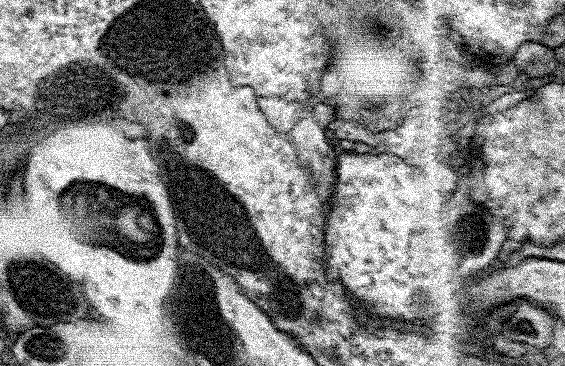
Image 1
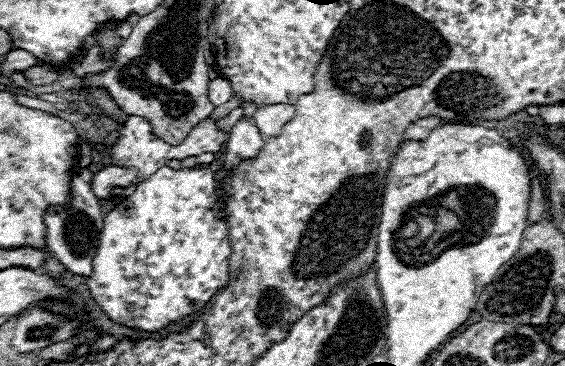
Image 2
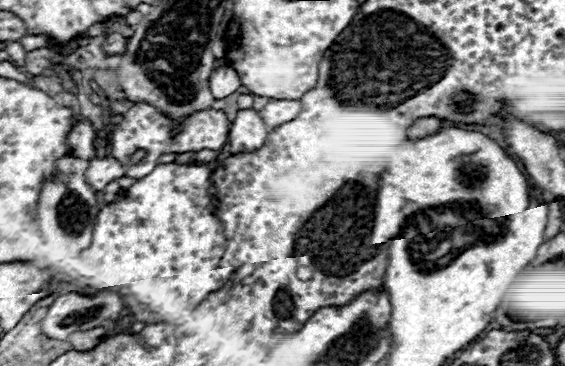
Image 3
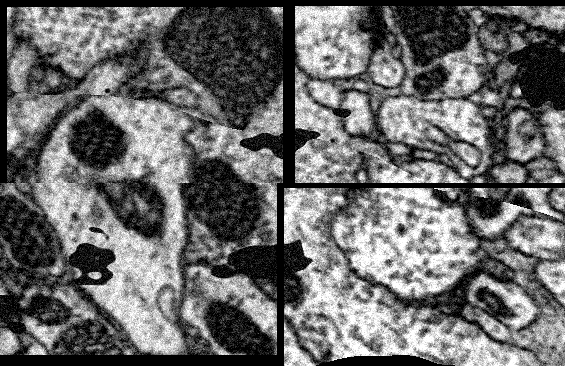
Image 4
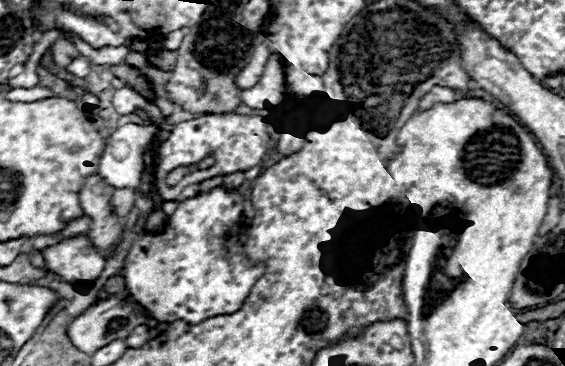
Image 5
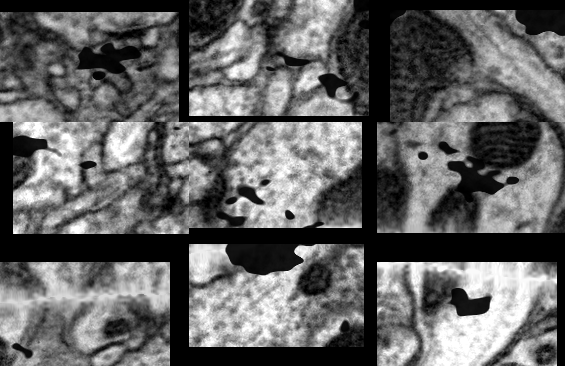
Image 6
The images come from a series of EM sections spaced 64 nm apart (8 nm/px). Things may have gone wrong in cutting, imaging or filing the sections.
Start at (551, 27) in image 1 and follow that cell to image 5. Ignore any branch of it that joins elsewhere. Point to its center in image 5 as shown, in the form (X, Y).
(65, 52)

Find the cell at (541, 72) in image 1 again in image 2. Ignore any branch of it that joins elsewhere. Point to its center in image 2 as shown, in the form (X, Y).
(19, 60)

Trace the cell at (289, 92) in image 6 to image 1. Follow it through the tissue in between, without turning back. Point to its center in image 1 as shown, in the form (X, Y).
(309, 141)

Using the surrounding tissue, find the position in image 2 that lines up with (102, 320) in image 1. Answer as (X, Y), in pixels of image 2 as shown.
(457, 323)

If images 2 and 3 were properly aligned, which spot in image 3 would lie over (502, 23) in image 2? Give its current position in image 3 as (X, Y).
(509, 35)

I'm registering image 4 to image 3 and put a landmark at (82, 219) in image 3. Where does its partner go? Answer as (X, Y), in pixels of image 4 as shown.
(475, 212)

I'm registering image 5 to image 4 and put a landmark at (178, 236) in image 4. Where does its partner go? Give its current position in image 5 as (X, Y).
(415, 289)

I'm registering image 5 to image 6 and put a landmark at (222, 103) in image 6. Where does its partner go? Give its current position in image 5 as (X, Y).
(240, 127)

